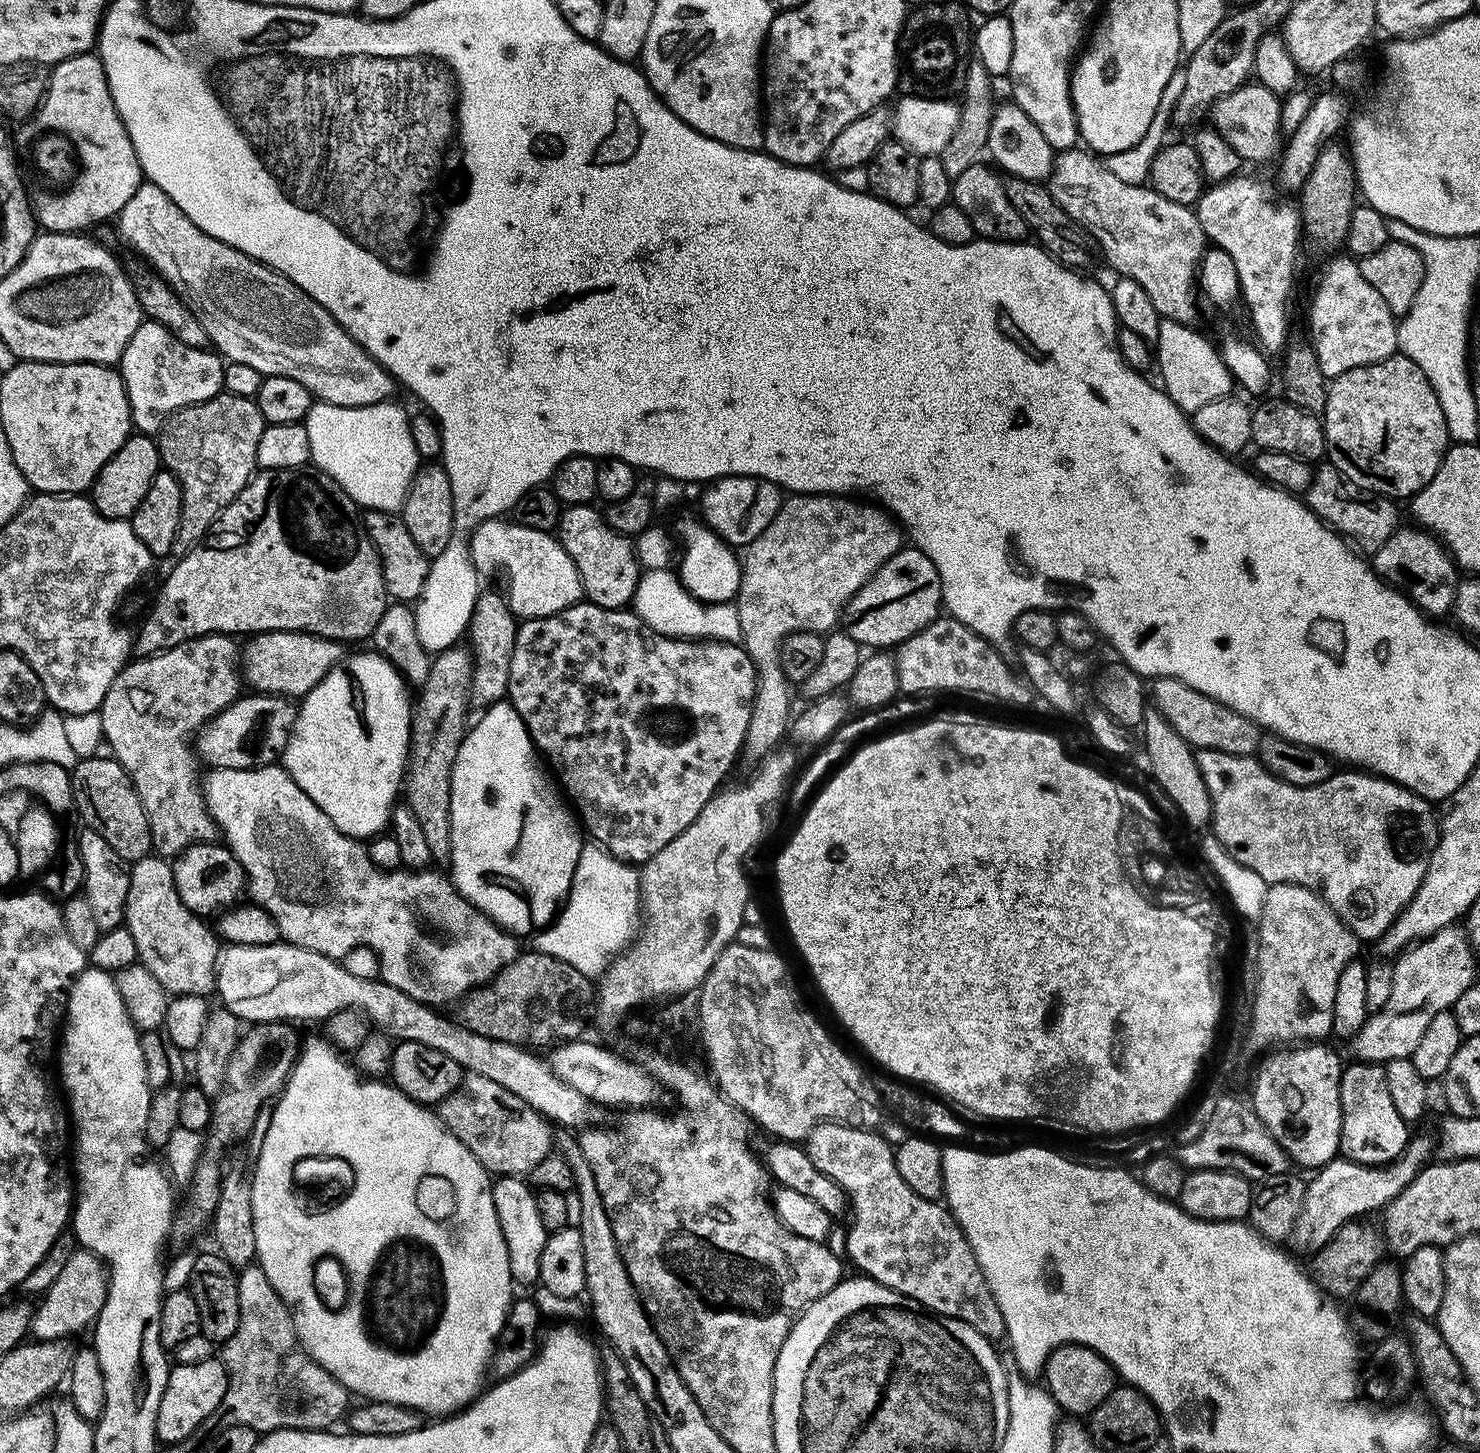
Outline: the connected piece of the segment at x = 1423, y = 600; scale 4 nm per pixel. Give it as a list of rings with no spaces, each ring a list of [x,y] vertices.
[[[1419,526],[1404,527],[1397,527],[1395,534],[1386,538],[1377,552],[1371,553],[1370,563],[1383,580],[1411,598],[1425,615],[1432,618],[1440,618],[1444,613],[1447,615],[1457,596],[1460,581],[1458,566],[1431,532],[1425,532]]]

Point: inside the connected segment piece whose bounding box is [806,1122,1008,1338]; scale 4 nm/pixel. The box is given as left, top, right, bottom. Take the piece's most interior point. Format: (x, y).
(912, 1245)

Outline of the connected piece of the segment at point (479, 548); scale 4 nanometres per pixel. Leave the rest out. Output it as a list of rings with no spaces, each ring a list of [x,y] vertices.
[[[493,518],[484,520],[473,530],[470,537],[470,547],[472,560],[477,566],[484,566],[484,564],[520,564],[520,612],[518,608],[518,616],[521,621],[533,620],[539,616],[552,616],[572,604],[581,603],[584,588],[580,584],[578,570],[574,566],[570,554],[566,554],[564,545],[552,532],[527,528],[508,518]]]

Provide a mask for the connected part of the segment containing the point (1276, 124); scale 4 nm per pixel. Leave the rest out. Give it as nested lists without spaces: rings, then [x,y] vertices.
[[[1249,82],[1219,101],[1220,113],[1216,116],[1215,131],[1227,138],[1241,161],[1268,160],[1281,149],[1280,100],[1281,97],[1266,86],[1259,82]]]

